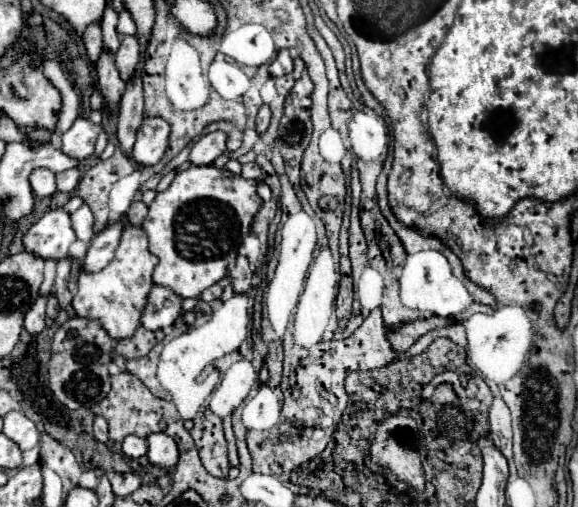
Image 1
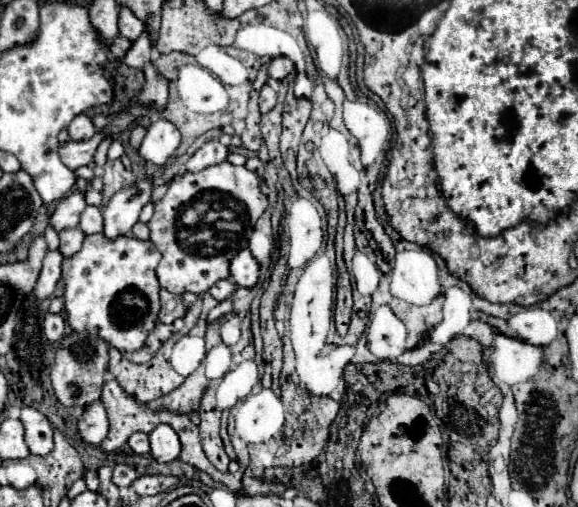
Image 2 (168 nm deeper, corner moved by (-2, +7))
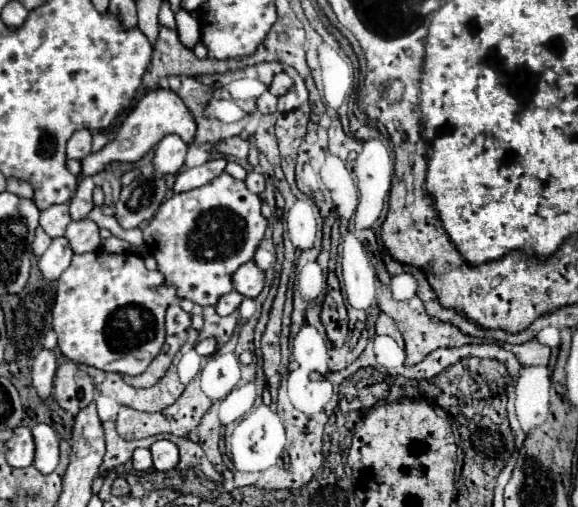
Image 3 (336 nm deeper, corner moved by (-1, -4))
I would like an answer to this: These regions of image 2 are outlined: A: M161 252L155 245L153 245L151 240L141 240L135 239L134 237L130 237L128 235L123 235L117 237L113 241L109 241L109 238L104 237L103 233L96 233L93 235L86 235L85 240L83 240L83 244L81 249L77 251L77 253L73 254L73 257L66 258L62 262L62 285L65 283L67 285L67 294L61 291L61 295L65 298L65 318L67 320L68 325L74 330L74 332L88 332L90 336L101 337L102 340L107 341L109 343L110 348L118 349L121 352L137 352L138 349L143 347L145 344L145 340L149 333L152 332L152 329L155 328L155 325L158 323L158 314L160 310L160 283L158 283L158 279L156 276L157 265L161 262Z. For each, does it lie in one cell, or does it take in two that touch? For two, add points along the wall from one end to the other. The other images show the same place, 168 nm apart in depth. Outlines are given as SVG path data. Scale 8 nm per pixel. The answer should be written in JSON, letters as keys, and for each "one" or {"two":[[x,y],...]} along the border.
{"A":"one"}

